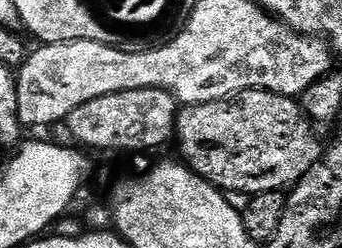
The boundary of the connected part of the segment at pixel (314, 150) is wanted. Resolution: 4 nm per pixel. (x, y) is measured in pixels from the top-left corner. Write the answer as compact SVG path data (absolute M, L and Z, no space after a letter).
M247 89L221 101L184 106L177 115L175 137L181 140L180 160L193 172L226 194L252 195L292 187L311 171L323 152L313 128L314 122L301 108L300 100Z

